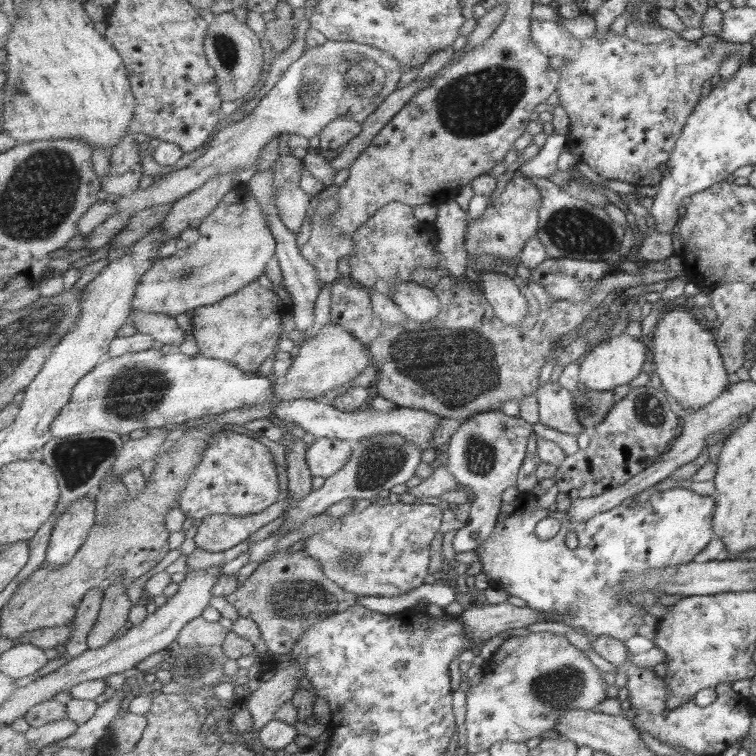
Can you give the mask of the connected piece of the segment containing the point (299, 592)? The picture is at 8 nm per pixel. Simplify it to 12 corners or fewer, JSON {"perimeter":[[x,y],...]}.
{"perimeter":[[305,549],[263,561],[226,600],[291,656],[358,598]]}

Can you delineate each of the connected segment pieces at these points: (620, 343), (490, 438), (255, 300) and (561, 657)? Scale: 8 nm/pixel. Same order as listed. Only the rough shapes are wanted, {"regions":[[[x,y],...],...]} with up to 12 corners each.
{"regions":[[[625,333],[578,361],[593,391],[627,385],[643,368],[645,342]],[[501,410],[462,420],[447,468],[477,494],[453,548],[495,532],[531,425]],[[254,281],[193,309],[199,354],[254,374],[291,306]],[[509,637],[467,692],[468,753],[555,731],[612,685],[571,640]]]}

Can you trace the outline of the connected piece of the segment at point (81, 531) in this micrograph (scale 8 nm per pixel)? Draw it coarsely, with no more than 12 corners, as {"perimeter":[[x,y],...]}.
{"perimeter":[[79,498],[59,516],[47,568],[78,555],[97,520],[96,500]]}

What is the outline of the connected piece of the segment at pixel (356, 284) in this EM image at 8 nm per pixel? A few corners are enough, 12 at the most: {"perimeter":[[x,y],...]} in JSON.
{"perimeter":[[358,279],[331,285],[332,322],[363,343],[381,327]]}

